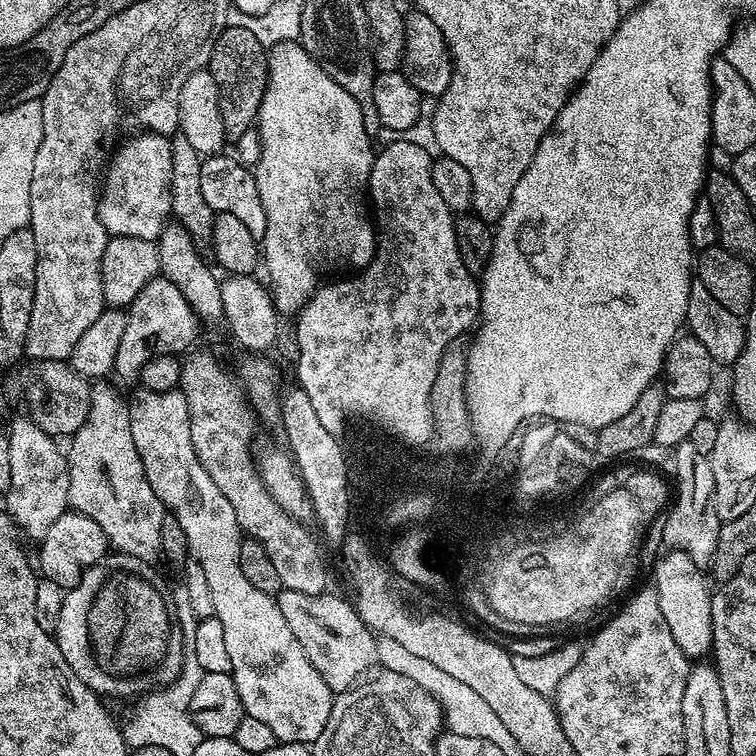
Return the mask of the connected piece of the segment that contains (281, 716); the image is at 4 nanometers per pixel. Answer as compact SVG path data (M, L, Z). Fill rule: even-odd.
M140 390L140 393L133 398L132 404L130 400L127 410L130 418L130 434L134 434L134 446L138 446L146 478L160 503L171 515L176 516L179 526L182 526L191 559L202 568L202 574L206 576L206 586L210 586L214 614L218 622L222 622L222 630L226 630L226 651L230 653L232 667L230 675L244 707L244 715L258 718L265 726L270 726L277 741L305 746L315 744L318 734L326 730L334 693L330 690L330 686L326 686L326 682L322 682L322 674L314 670L310 658L306 658L302 642L298 642L298 638L294 638L294 634L290 631L290 626L286 626L286 618L282 618L282 610L278 610L275 599L262 594L262 590L254 590L246 574L242 574L242 566L238 562L238 550L242 539L240 523L234 514L234 506L230 506L230 502L226 502L226 494L222 494L222 490L214 486L214 478L206 474L206 466L202 466L194 450L194 442L190 438L188 403L184 393L179 390L171 392Z

